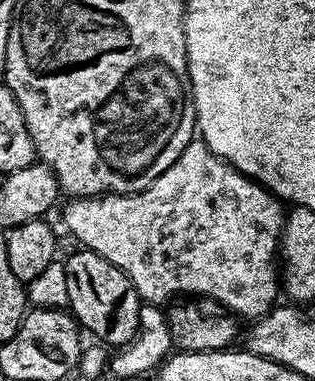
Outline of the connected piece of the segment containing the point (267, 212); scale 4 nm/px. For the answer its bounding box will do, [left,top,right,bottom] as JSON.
[65,137,287,321]

